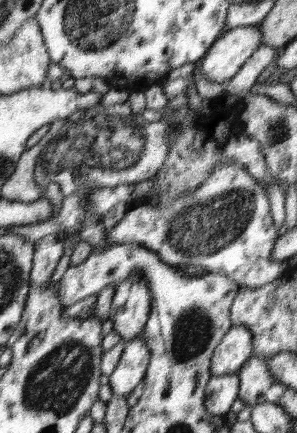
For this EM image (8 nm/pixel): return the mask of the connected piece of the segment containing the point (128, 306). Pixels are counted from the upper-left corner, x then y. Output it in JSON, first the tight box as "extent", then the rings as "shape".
{"extent":[109,274,153,343],"shape":[[[132,274],[121,287],[114,288],[114,290],[115,296],[109,316],[109,319],[113,321],[113,332],[121,336],[123,343],[131,342],[145,332],[146,323],[153,311],[153,293],[150,292],[147,281],[141,280],[136,274]]]}

